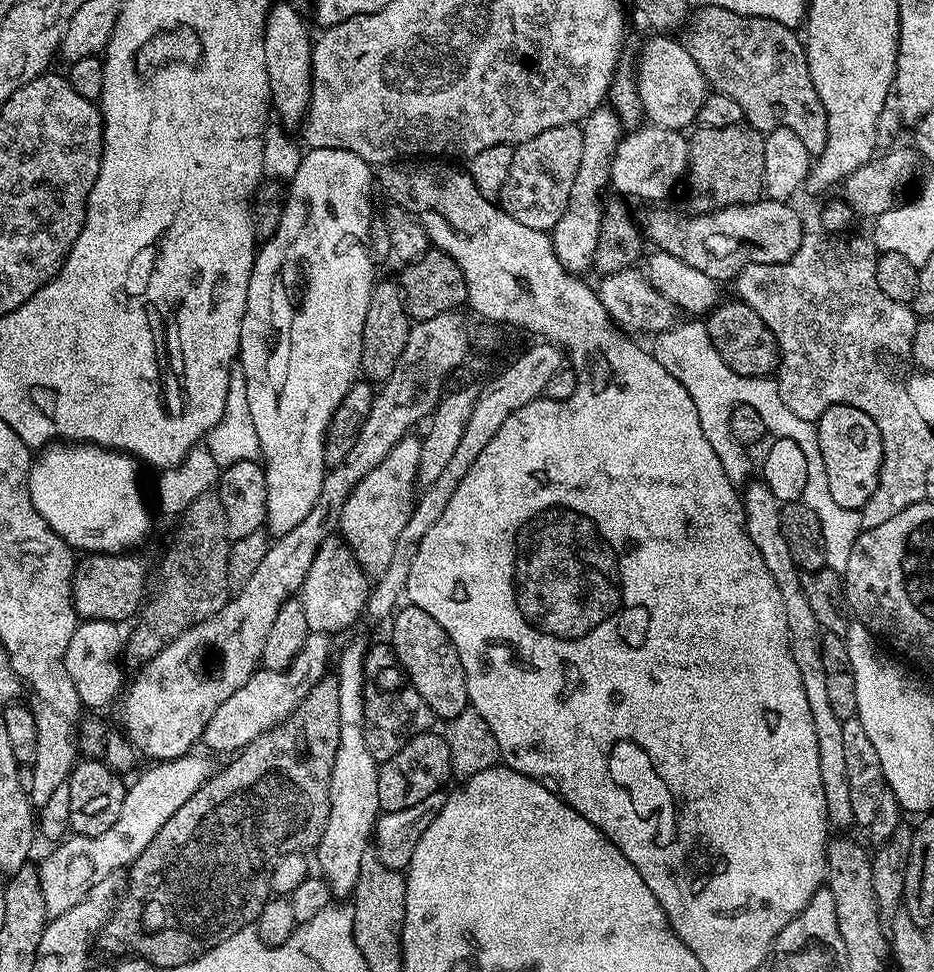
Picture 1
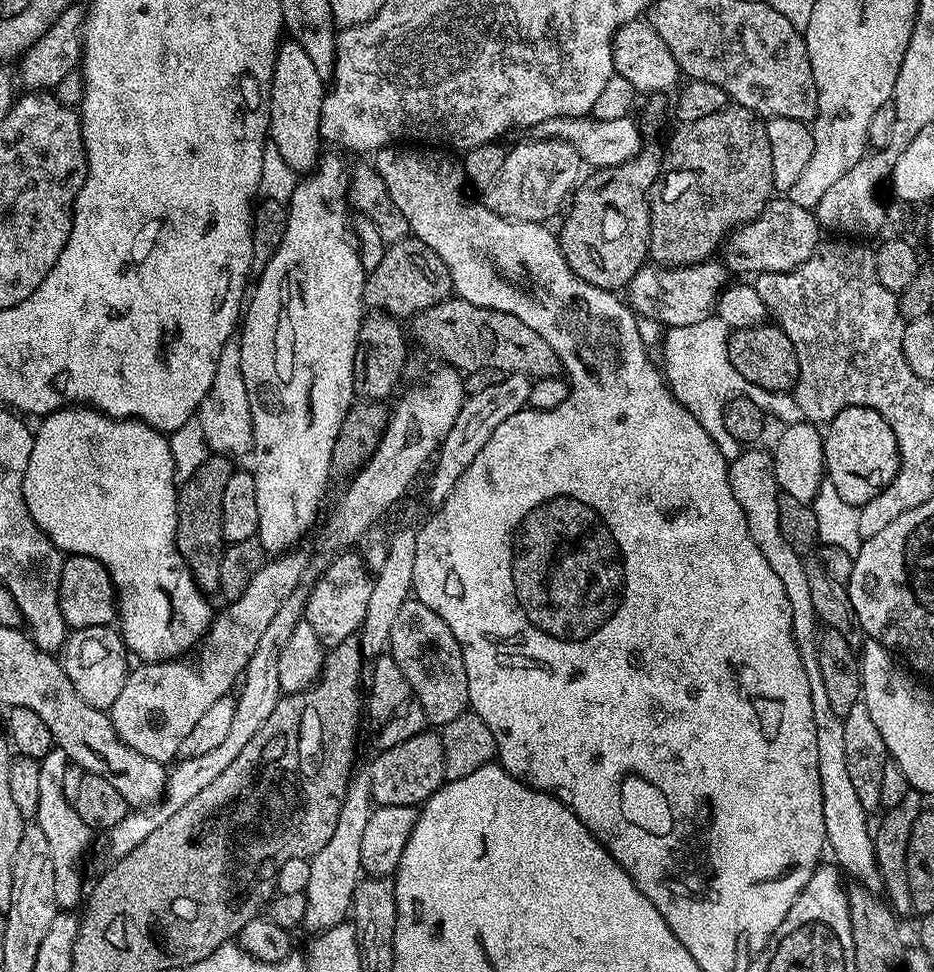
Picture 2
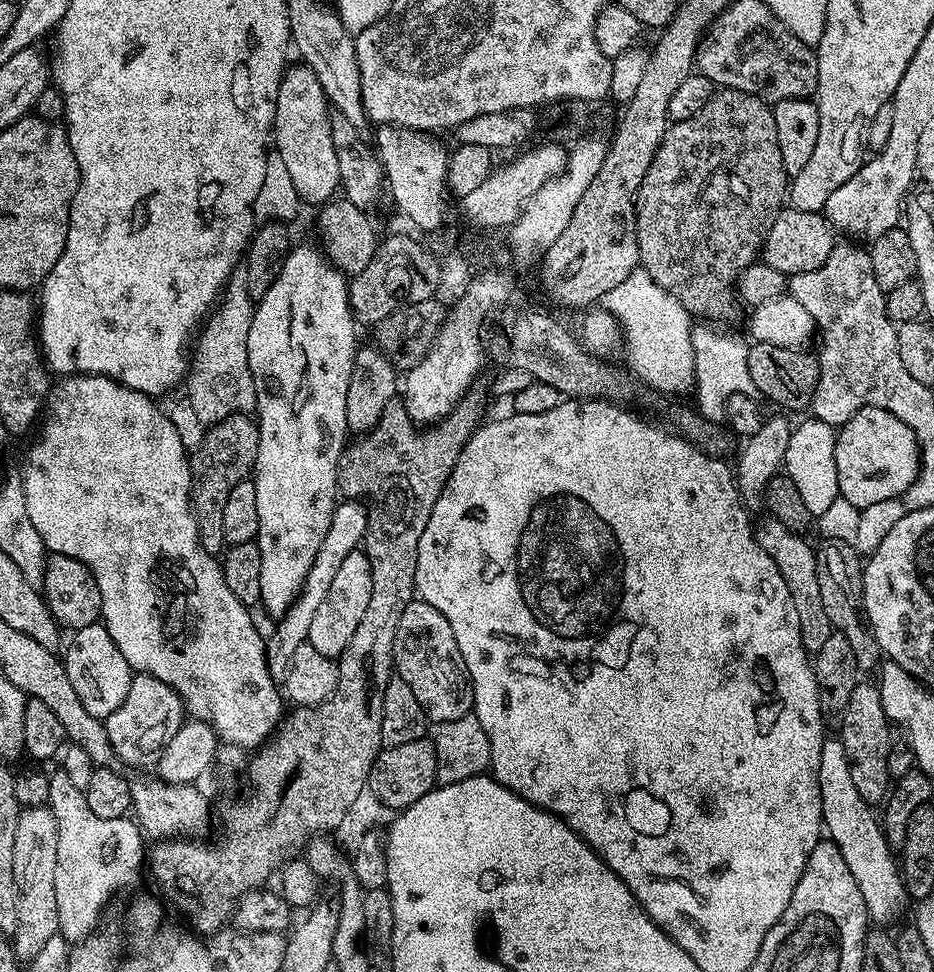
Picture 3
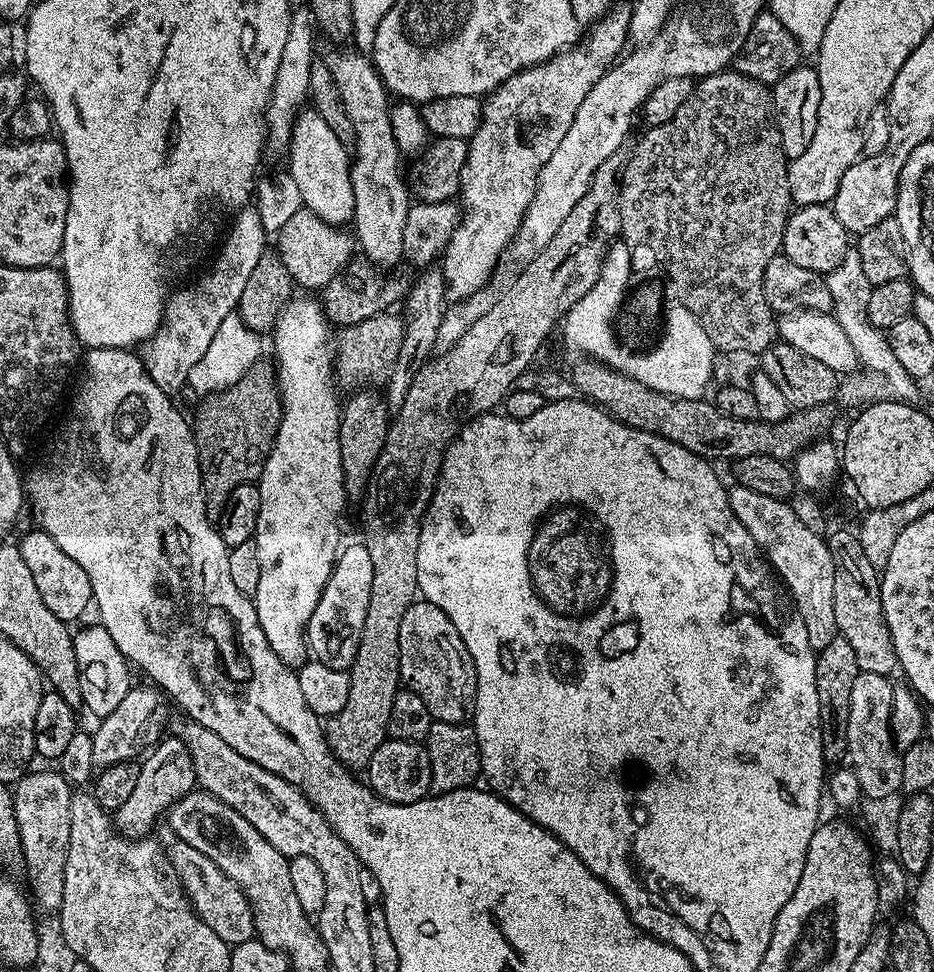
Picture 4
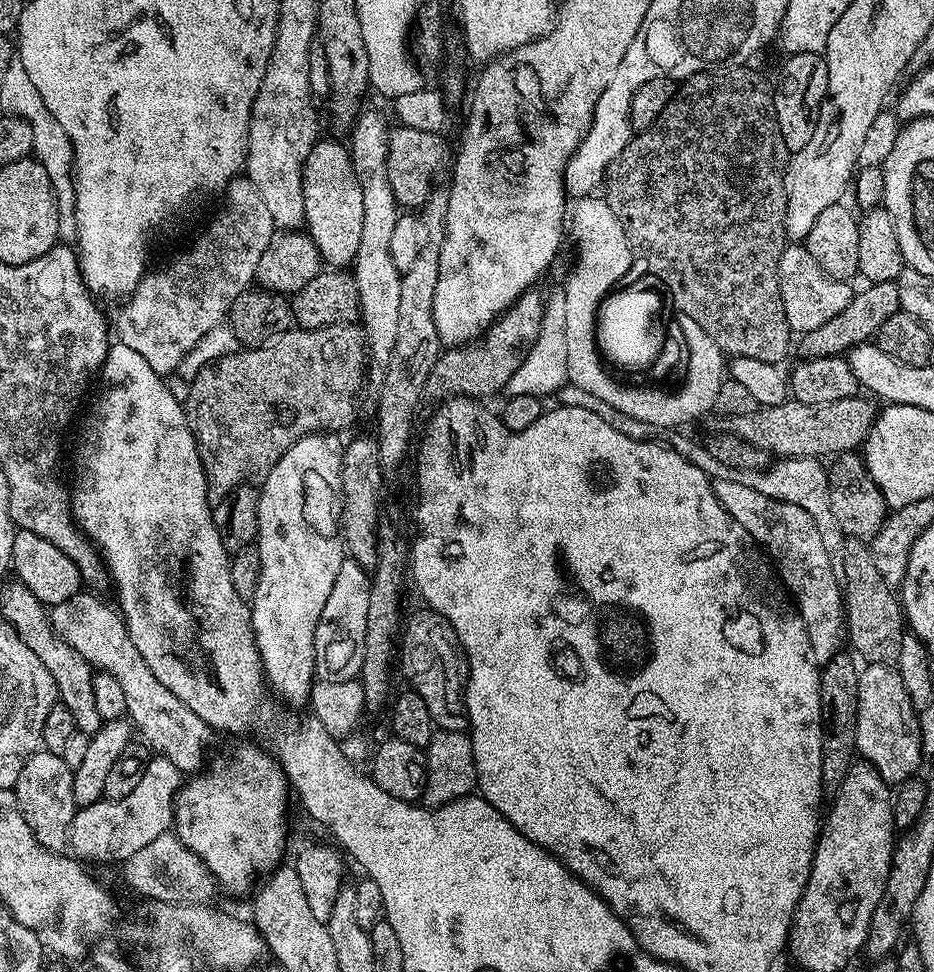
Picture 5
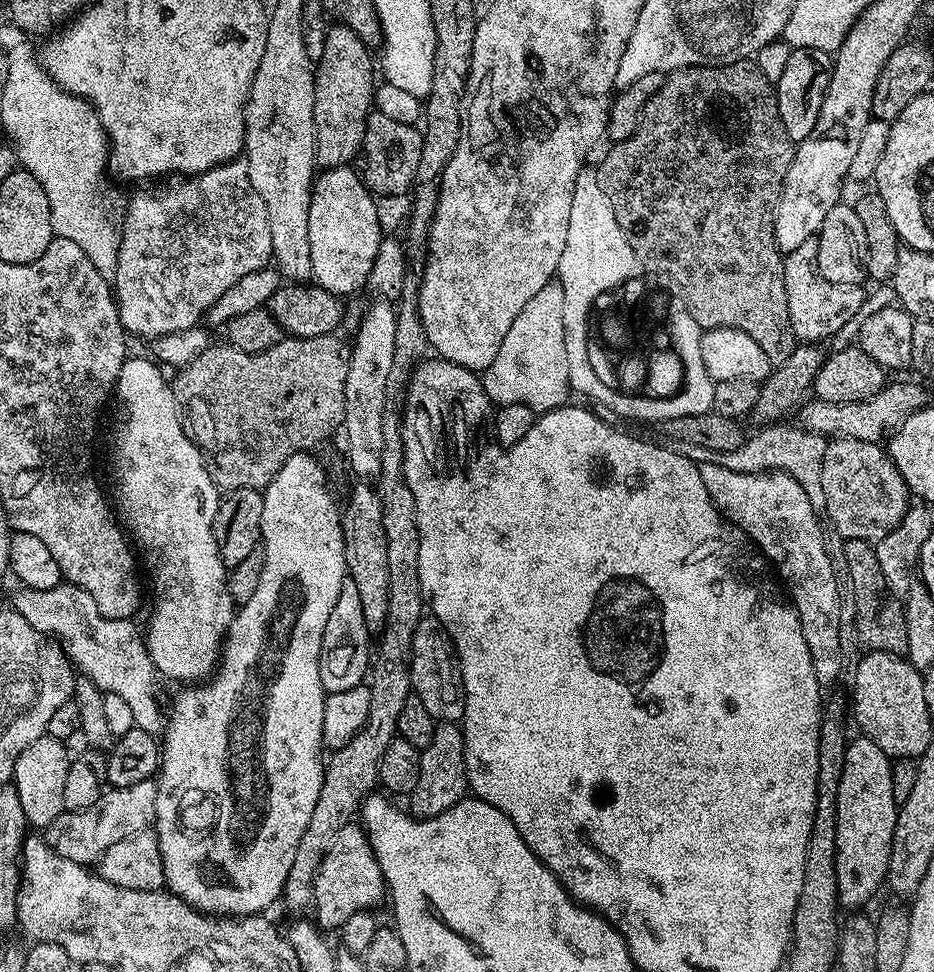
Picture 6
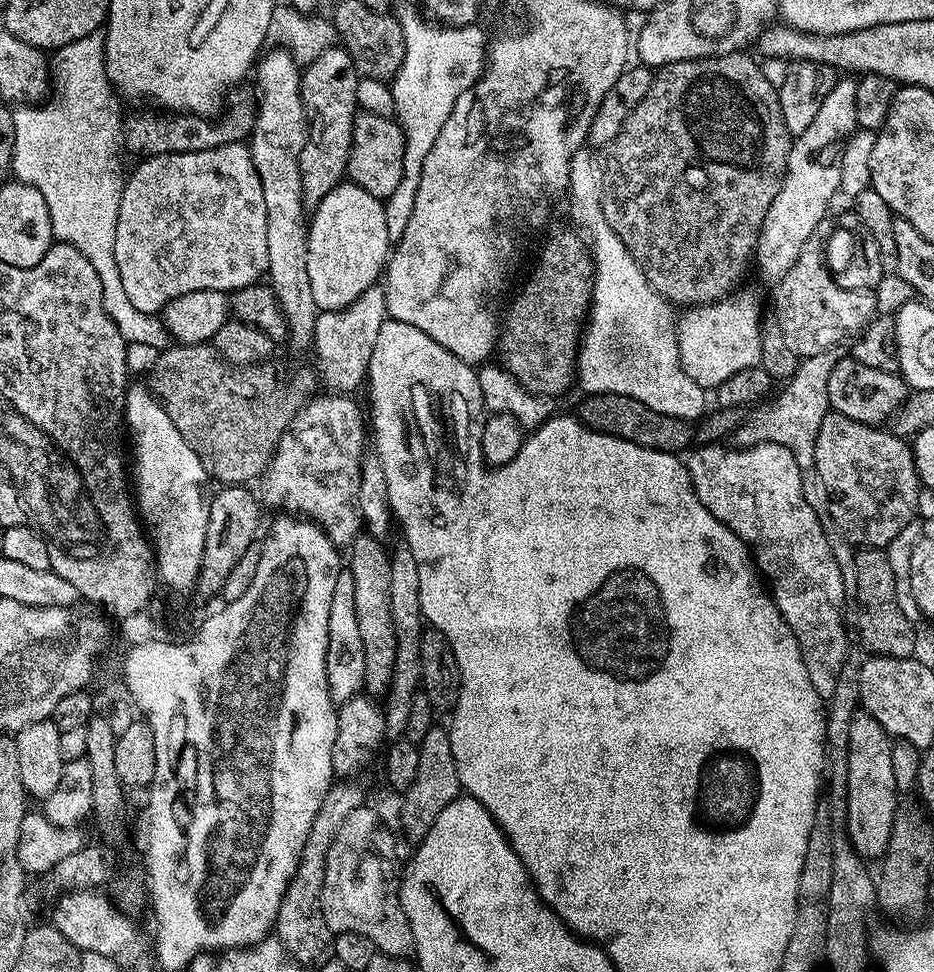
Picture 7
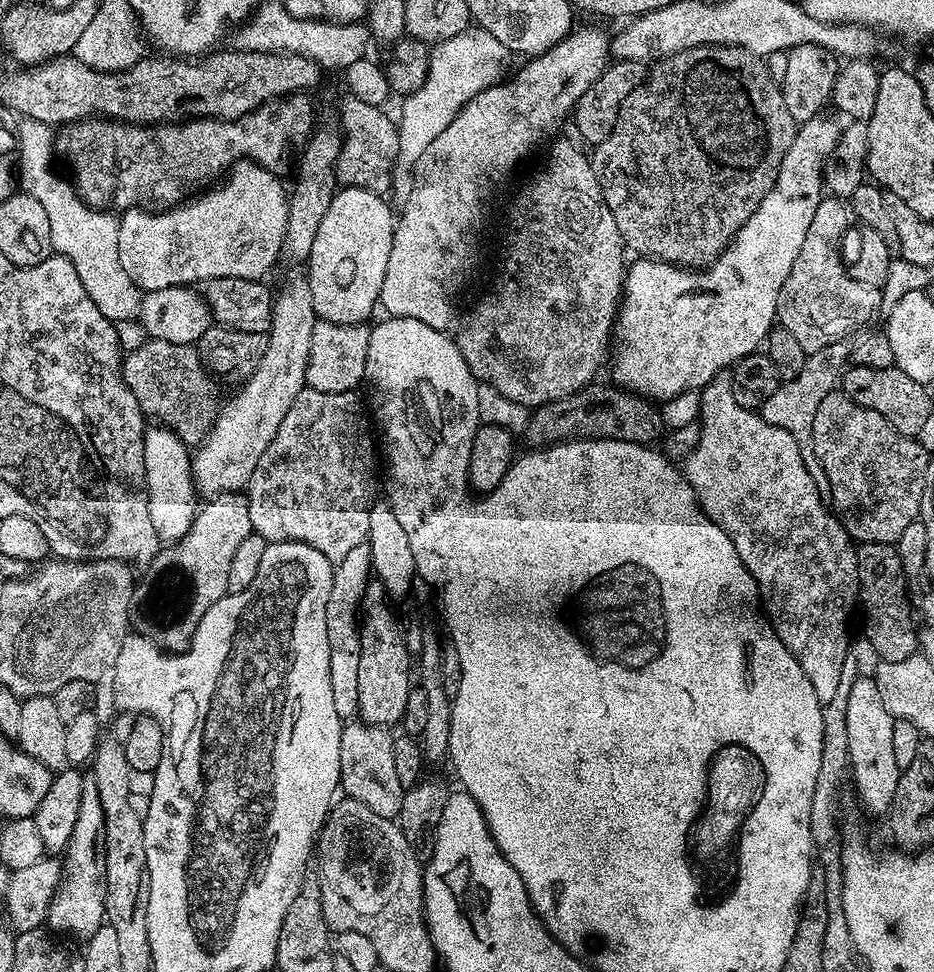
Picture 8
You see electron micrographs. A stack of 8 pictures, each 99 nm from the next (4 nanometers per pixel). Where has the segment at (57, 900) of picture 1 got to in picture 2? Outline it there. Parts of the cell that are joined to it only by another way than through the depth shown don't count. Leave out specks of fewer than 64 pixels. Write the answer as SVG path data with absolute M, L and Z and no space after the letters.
M304 586L294 589L290 598L286 598L286 602L278 606L278 614L274 614L274 618L270 620L270 626L266 626L265 633L258 640L258 650L250 654L250 662L246 666L242 683L238 688L240 696L238 695L236 700L236 713L230 722L230 734L226 734L222 746L214 750L206 750L206 754L183 757L175 765L177 768L167 773L164 794L159 802L129 811L128 816L122 818L122 822L118 822L118 826L107 829L108 852L112 858L130 854L130 850L134 850L136 844L150 838L150 834L154 834L154 830L158 830L158 826L162 826L162 822L170 818L170 814L178 814L178 810L182 810L186 802L191 802L201 790L206 790L206 786L210 786L210 782L215 782L225 772L226 766L230 766L230 762L234 762L234 758L242 754L246 742L250 742L250 738L258 734L262 722L266 722L266 718L274 714L274 706L278 706L282 695L278 682L278 656L282 654L282 648L286 646L290 634L294 634L294 626L298 626L304 620L304 607L308 601L308 593L309 589Z

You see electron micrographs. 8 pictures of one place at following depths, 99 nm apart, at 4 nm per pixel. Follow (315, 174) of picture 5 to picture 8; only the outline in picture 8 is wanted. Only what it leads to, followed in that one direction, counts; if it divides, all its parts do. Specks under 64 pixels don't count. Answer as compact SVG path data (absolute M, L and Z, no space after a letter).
M341 187L330 202L330 210L322 214L318 235L314 237L314 250L306 261L306 275L310 286L310 298L314 298L314 310L321 320L335 324L364 324L372 311L377 311L382 294L382 278L386 278L386 261L390 258L394 212L384 201L385 197L369 188Z

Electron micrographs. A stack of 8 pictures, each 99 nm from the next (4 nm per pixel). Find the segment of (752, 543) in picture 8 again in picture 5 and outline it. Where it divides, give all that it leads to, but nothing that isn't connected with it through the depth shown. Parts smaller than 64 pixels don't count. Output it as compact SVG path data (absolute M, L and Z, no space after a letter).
M718 480L714 487L718 502L722 502L724 509L751 534L752 539L770 557L779 579L790 593L806 626L810 650L814 650L816 663L824 665L841 651L842 633L846 625L842 607L842 584L834 578L830 554L826 554L826 545L818 534L818 526L814 526L814 518L810 518L810 514L806 514L802 506L770 498L738 482Z

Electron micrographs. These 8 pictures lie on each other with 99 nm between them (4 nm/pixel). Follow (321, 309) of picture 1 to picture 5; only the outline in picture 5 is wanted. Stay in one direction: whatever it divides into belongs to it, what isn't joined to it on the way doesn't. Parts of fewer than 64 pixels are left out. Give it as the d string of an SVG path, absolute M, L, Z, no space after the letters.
M336 434L307 436L270 470L259 489L258 535L254 541L260 551L260 577L258 590L250 602L252 609L252 629L256 639L256 649L264 667L264 680L288 704L309 703L312 686L316 680L316 651L314 634L322 609L326 607L326 597L330 586L338 578L338 569L346 559L344 538L340 535L340 515L342 514L342 474L340 459L344 457L341 437Z

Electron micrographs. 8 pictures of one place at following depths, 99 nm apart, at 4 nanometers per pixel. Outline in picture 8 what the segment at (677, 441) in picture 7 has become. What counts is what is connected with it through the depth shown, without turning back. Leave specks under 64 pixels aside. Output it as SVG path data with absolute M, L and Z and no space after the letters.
M593 382L581 388L574 396L567 396L564 400L544 404L535 409L528 417L528 423L522 429L524 440L532 450L539 450L569 440L621 440L635 444L655 445L665 435L666 425L661 409L655 403L645 400L633 392L625 392L618 386L607 388L601 382Z

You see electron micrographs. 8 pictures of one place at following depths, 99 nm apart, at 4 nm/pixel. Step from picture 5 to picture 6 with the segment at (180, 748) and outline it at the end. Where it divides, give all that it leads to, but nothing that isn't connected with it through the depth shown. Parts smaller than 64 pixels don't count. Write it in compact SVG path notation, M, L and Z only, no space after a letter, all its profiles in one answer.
M61 582L50 590L21 587L19 591L20 593L13 598L11 604L15 612L22 614L22 618L26 618L26 622L30 622L30 626L34 626L34 630L38 630L44 636L52 637L64 649L73 665L88 680L94 682L94 686L98 686L101 692L118 694L118 698L125 700L134 714L136 727L153 734L163 733L166 727L166 712L165 709L160 709L160 700L156 697L158 673L148 653L145 637L142 635L141 629L139 632L135 628L135 623L132 620L106 618L102 614L102 610L98 610L98 602L94 602L94 598L90 598L90 594L86 594L86 590L67 582Z

